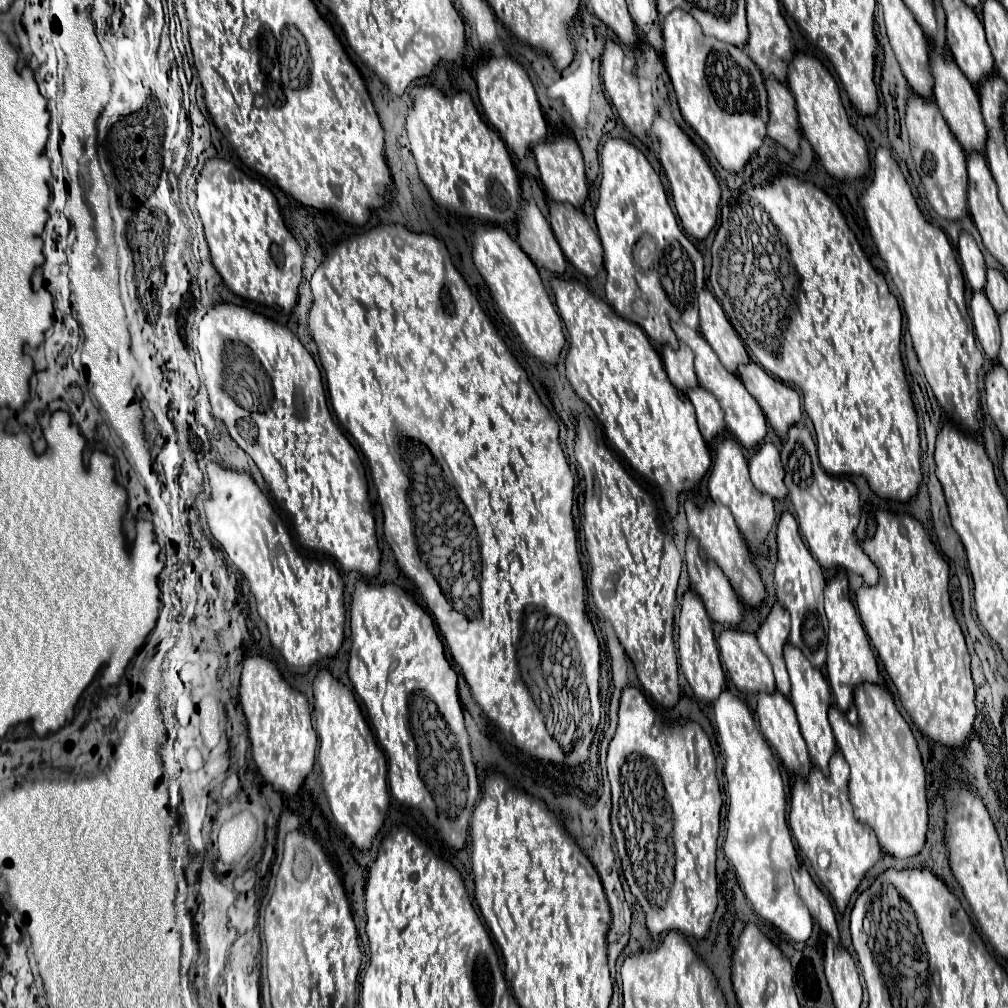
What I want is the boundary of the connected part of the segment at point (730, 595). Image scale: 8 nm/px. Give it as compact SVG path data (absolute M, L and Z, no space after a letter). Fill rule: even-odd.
M688 537L686 541L686 567L690 585L702 597L710 619L716 623L738 625L742 621L742 603L724 571L720 571L714 561L700 555L696 537Z

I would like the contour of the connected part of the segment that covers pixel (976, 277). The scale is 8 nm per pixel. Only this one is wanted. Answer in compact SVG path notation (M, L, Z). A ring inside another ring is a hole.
M968 231L960 233L958 255L960 255L968 285L974 291L982 291L984 289L984 277L986 277L986 263L984 263L984 255L982 255L978 243L974 241L974 237Z

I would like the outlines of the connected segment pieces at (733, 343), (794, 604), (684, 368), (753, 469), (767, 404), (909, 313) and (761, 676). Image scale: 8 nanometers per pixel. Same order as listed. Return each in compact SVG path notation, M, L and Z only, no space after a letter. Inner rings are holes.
M708 289L700 291L698 301L700 301L700 333L716 351L722 365L728 371L736 373L736 367L740 363L750 361L746 347L740 341L740 335L736 333L736 329L732 329L722 305Z
M782 513L780 521L778 521L778 561L776 561L776 569L774 569L774 583L776 583L776 595L778 601L790 611L792 617L792 631L790 631L790 643L796 645L798 649L802 649L802 653L808 657L808 661L812 661L812 665L816 665L816 669L822 669L822 665L826 663L826 645L824 641L820 645L808 645L806 643L806 633L814 631L814 625L810 625L806 629L806 619L820 619L820 629L824 629L824 611L822 611L822 603L824 603L824 587L826 587L826 579L822 575L822 567L818 565L818 561L812 557L812 553L808 551L808 547L804 545L800 531L798 531L798 523L794 519L792 513Z
M680 343L678 349L664 345L662 361L664 361L664 369L666 369L672 385L678 391L684 393L686 389L698 385L698 379L694 373L694 353L692 353L692 349L688 349L686 343Z
M764 443L748 461L749 474L756 489L768 493L774 499L786 497L784 469L780 463L780 453L772 443Z
M750 361L748 365L740 365L738 375L750 395L760 403L768 423L774 427L774 431L784 441L788 429L802 419L802 399L800 395L770 377L758 363Z
M880 147L876 151L876 159L874 159L874 179L870 183L870 187L862 193L860 197L860 207L864 209L868 227L870 227L870 235L876 243L876 249L880 253L880 257L884 259L888 273L892 275L894 285L898 287L898 293L902 297L904 303L904 311L906 311L906 319L908 319L908 331L912 335L912 343L914 343L914 351L918 355L918 361L924 369L924 375L940 403L940 407L962 427L970 427L976 429L978 421L976 421L976 413L980 407L980 397L978 397L978 369L982 367L982 353L976 347L976 337L974 337L974 329L972 329L972 319L968 315L966 309L966 301L964 301L964 275L960 271L960 265L956 261L954 249L946 237L946 233L934 225L930 225L914 195L912 189L906 181L906 177L900 171L900 165L896 163L896 159L892 157L892 151L886 147Z
M724 629L718 637L718 649L730 679L742 693L776 691L770 659L762 653L754 633Z

